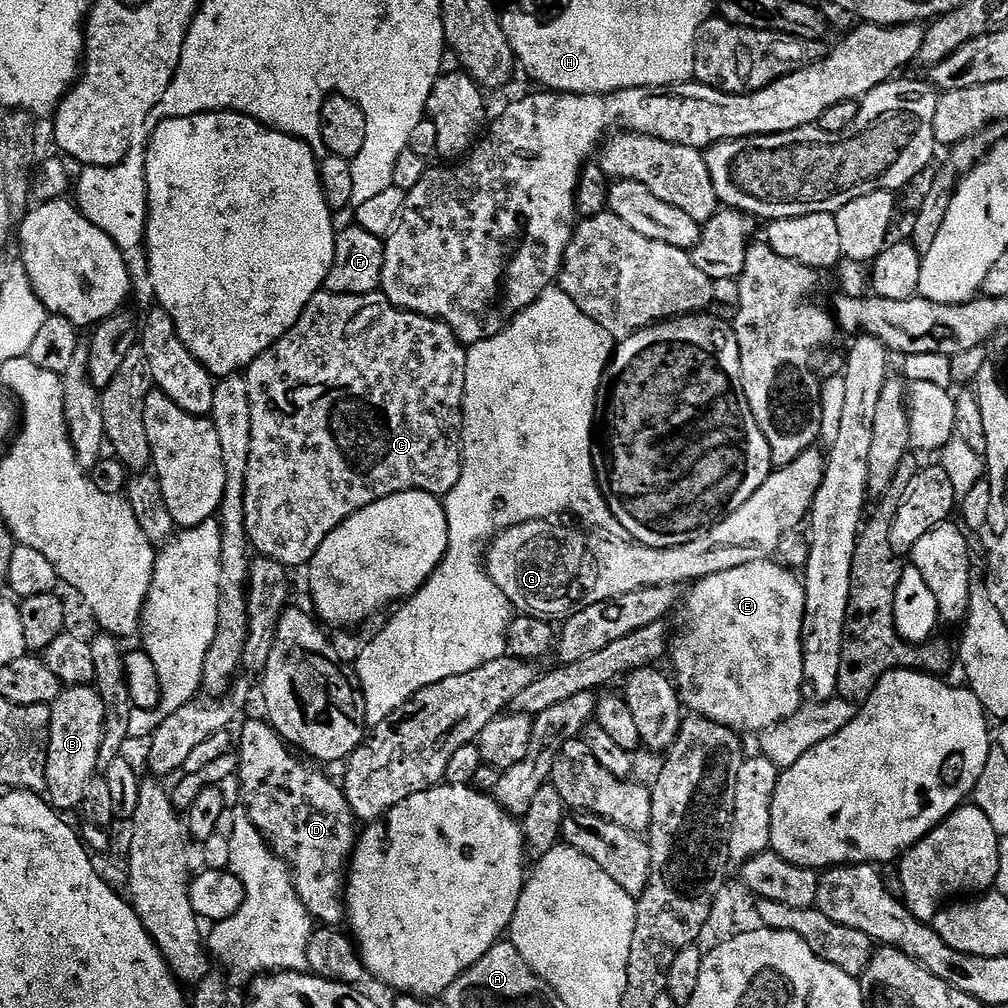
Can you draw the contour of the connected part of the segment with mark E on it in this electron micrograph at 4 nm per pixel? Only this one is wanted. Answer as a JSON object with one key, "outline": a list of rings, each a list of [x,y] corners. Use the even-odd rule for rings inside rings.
{"outline":[[[775,559],[755,560],[746,566],[734,566],[734,570],[722,570],[722,574],[710,574],[706,578],[695,581],[688,592],[688,605],[684,608],[684,625],[680,633],[673,635],[670,640],[670,660],[672,656],[672,668],[676,671],[674,683],[680,694],[681,705],[689,713],[704,716],[708,720],[718,722],[722,726],[732,728],[741,734],[753,732],[759,734],[767,728],[773,728],[783,720],[788,720],[802,706],[804,695],[804,679],[802,678],[802,654],[804,653],[804,639],[802,638],[802,626],[804,625],[804,611],[806,610],[806,598],[804,586],[799,575],[796,576],[788,568],[775,564]]]}

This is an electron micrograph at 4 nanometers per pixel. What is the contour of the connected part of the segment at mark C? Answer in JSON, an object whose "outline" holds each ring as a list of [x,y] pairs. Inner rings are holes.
{"outline":[[[321,290],[310,298],[302,310],[298,322],[282,339],[274,342],[270,350],[246,369],[250,386],[250,454],[246,470],[246,490],[244,491],[244,521],[249,545],[259,555],[278,562],[289,570],[303,569],[326,542],[326,538],[350,514],[386,498],[390,494],[409,492],[415,488],[429,492],[432,496],[445,497],[454,486],[462,467],[462,429],[464,426],[464,391],[466,390],[466,358],[468,348],[453,334],[452,327],[432,316],[408,312],[396,308],[385,298],[383,291],[377,290],[361,296],[347,296]]]}

